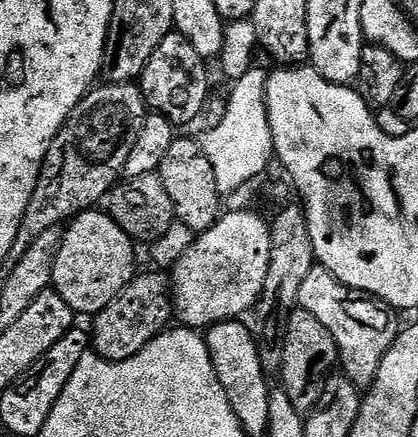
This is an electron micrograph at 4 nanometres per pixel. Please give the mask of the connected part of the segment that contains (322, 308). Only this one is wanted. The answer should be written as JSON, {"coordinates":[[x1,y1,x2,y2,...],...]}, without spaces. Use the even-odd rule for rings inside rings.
{"coordinates":[[318,265,309,273,309,277,305,277,305,281,301,281,298,306,313,313,313,317,317,317,317,321,329,329,339,350,338,366,347,380,360,389,370,387,377,369,381,369,381,357,389,353,389,345,393,345,401,330,400,316,395,308,374,295,347,287,337,276,329,273,329,269]]}

